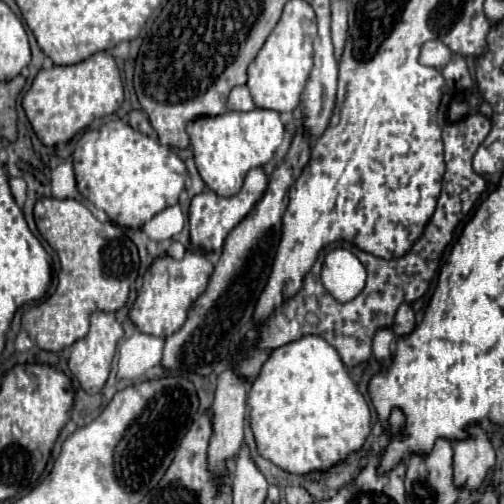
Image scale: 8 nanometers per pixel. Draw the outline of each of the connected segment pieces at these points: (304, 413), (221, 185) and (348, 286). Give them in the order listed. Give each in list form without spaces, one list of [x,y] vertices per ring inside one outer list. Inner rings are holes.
[[[304,335],[292,343],[286,343],[270,351],[266,363],[262,365],[256,381],[250,385],[248,393],[250,407],[250,427],[254,433],[258,453],[282,467],[288,473],[306,475],[310,471],[324,471],[336,461],[346,459],[348,453],[358,451],[364,439],[370,435],[370,407],[362,393],[356,389],[354,381],[348,377],[340,355],[332,345],[328,345],[318,335]]]
[[[252,109],[252,111],[228,111],[216,117],[200,117],[186,125],[186,133],[190,135],[192,127],[192,151],[196,159],[196,167],[204,183],[222,197],[232,197],[240,191],[246,173],[254,167],[266,165],[278,145],[284,139],[284,125],[280,115],[270,109]]]
[[[334,249],[322,265],[322,283],[336,301],[350,301],[364,289],[366,269],[348,249]]]

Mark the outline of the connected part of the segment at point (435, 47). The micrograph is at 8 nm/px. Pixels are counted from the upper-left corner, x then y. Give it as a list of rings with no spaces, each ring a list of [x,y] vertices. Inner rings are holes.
[[[434,39],[422,45],[422,55],[420,55],[420,63],[428,65],[428,67],[438,67],[442,69],[452,57],[452,49],[448,45],[444,45],[442,41]]]

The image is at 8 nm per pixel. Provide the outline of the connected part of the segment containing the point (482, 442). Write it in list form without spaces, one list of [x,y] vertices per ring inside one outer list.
[[[480,425],[468,429],[470,437],[454,441],[454,485],[460,489],[476,491],[488,471],[494,467],[494,449]]]

